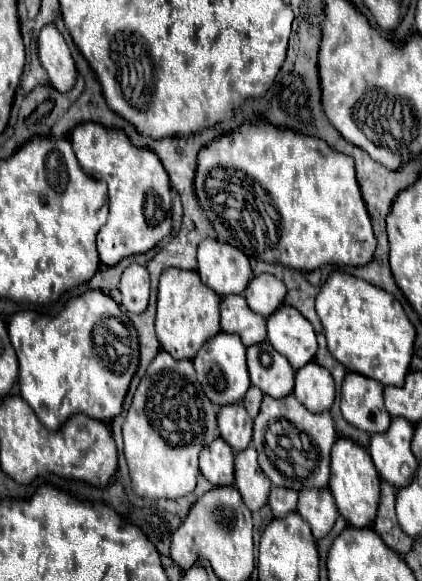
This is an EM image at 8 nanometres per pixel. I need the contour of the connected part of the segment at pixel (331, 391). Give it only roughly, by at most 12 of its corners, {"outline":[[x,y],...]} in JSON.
{"outline":[[315,361],[295,373],[293,395],[311,413],[335,401],[331,373]]}

